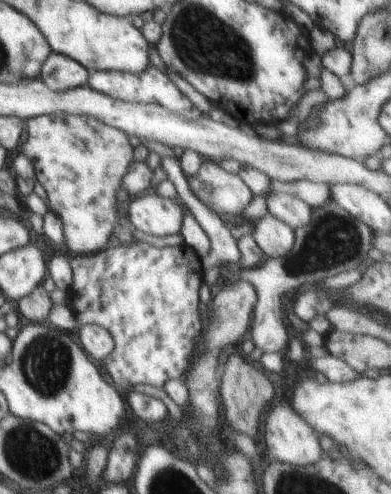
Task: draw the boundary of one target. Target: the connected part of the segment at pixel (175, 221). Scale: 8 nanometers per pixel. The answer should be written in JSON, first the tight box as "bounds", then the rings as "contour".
{"bounds":[126,191,184,236],"contour":[[[149,191],[129,200],[126,217],[133,229],[152,236],[168,236],[180,233],[184,207],[179,201]]]}

